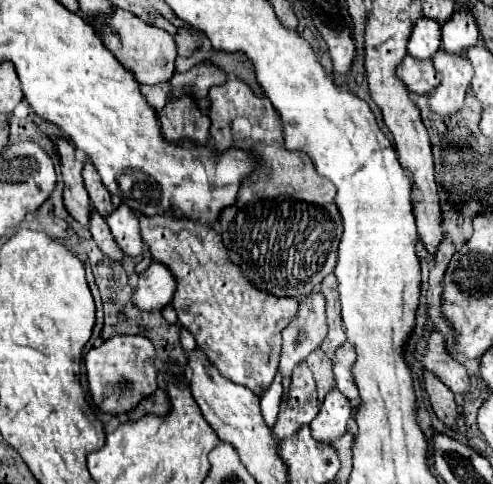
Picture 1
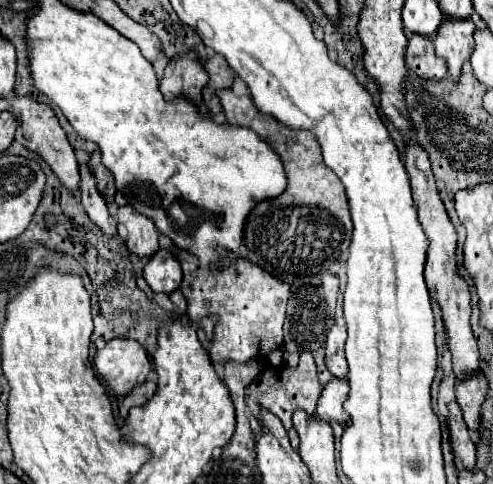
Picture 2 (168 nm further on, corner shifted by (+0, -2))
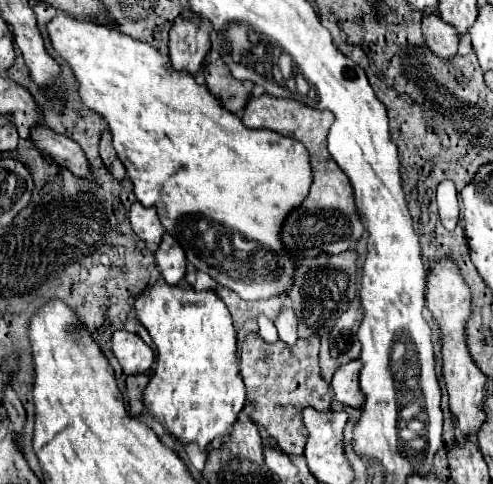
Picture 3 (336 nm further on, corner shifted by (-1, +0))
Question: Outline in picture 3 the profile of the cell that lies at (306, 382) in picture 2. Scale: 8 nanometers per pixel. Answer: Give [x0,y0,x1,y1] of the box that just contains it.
[239,335,331,455]

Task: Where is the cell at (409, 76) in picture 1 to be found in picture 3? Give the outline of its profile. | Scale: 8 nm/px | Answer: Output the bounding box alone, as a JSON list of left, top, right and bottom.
[423,13,459,59]

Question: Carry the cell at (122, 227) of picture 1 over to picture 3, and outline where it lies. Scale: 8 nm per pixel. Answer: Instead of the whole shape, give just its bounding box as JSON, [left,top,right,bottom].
[129,201,165,245]

